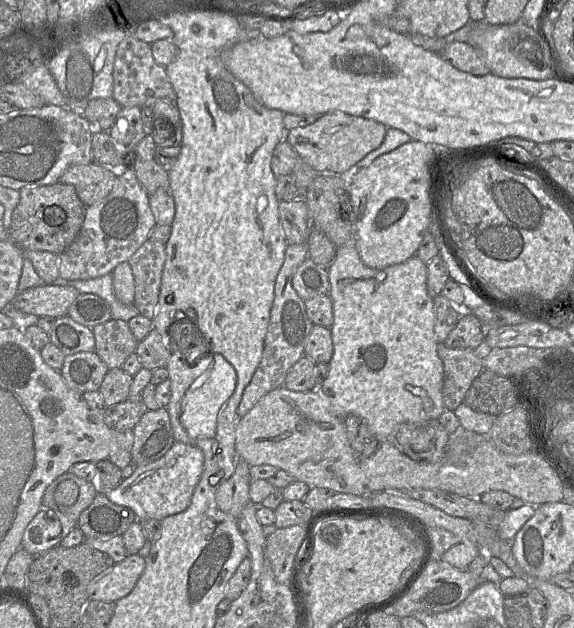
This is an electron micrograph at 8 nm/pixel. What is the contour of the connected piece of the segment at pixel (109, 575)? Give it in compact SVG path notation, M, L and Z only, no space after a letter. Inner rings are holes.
M134 554L113 563L87 586L89 600L116 602L127 596L143 573L145 562L145 558Z

